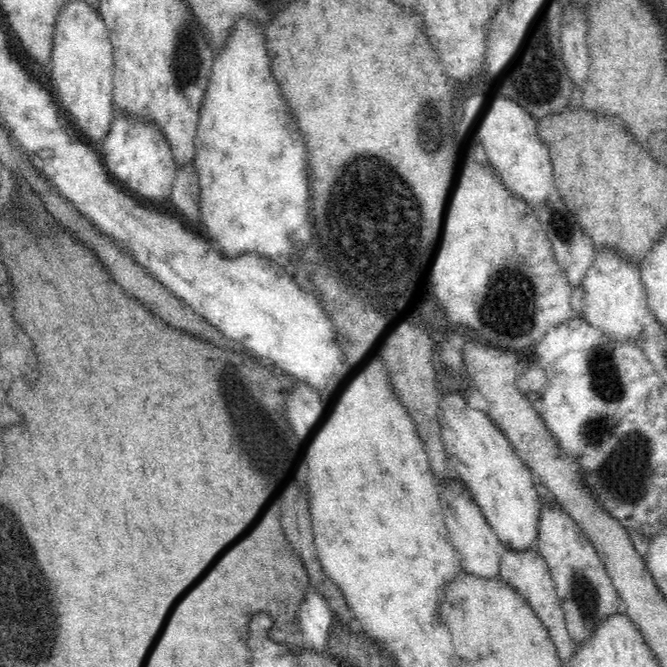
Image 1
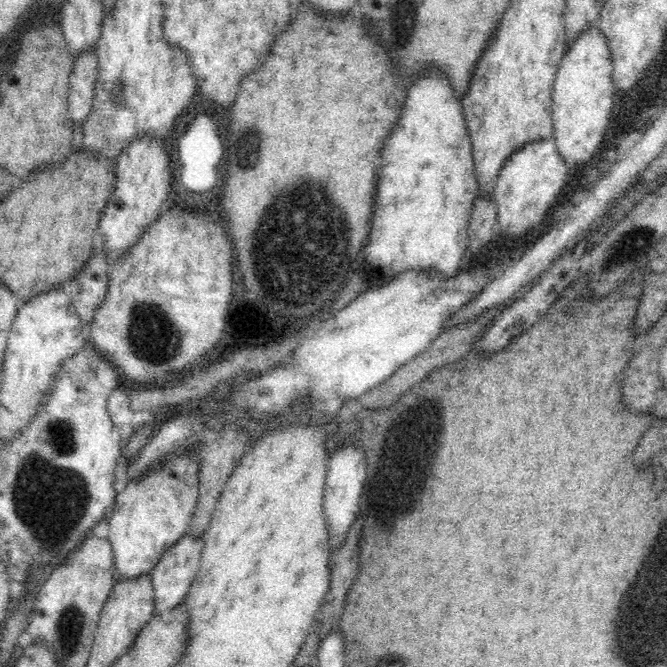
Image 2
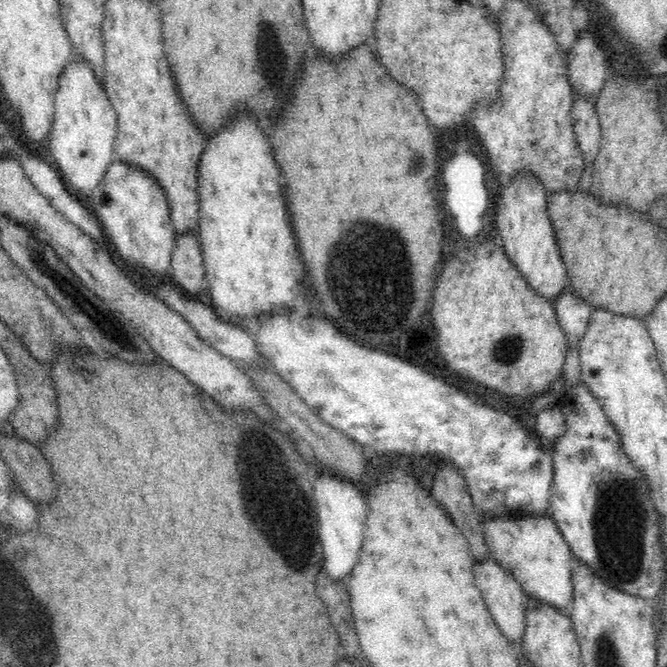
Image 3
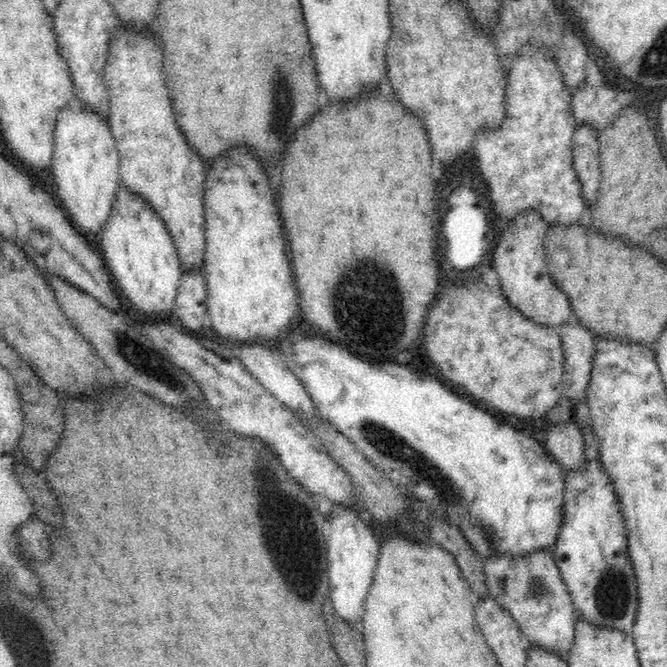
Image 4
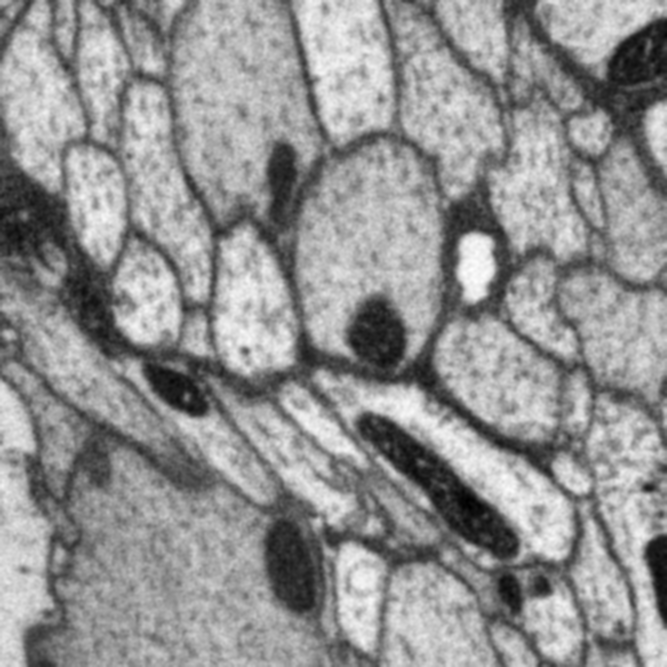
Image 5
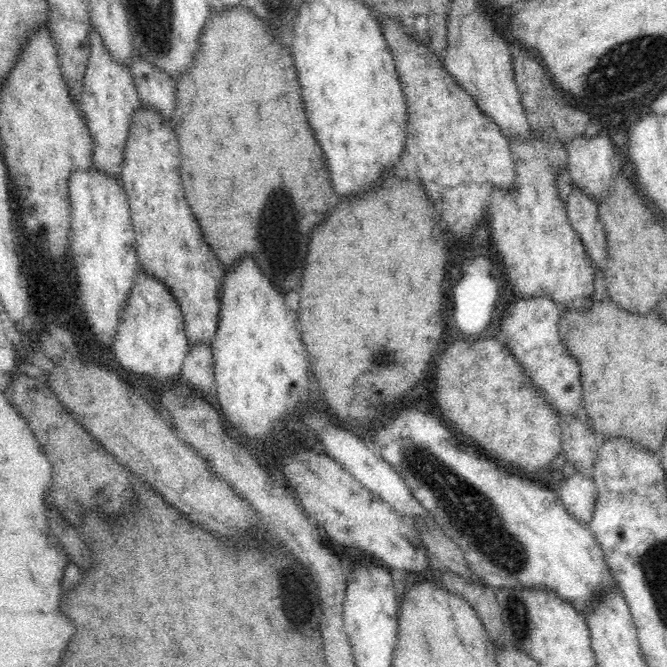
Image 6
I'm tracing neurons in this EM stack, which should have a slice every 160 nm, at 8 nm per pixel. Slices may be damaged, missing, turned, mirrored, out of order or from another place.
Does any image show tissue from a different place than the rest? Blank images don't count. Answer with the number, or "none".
none

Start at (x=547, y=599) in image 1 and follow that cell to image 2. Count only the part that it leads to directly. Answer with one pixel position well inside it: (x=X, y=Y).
(x=130, y=605)

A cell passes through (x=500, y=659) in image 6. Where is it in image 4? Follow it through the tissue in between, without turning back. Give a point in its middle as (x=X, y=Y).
(x=509, y=646)

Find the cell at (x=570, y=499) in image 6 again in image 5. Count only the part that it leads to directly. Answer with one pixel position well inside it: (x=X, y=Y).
(x=569, y=472)

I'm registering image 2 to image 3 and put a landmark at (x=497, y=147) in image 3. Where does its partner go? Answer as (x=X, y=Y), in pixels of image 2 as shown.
(x=165, y=147)

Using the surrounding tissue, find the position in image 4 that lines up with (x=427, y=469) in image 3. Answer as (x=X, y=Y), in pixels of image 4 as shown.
(x=424, y=471)

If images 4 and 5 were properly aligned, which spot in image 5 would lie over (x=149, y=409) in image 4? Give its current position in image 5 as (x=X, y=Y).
(x=152, y=411)

